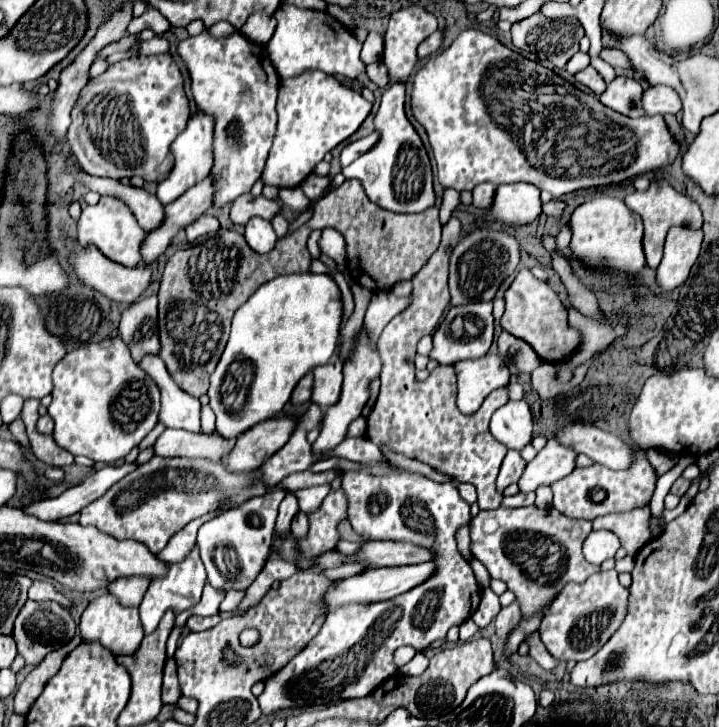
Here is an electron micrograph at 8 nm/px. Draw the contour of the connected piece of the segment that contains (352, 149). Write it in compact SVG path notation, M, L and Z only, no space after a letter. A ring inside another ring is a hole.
M377 132L369 134L367 138L361 138L361 140L355 140L355 142L349 142L340 154L340 163L342 167L349 166L353 160L357 160L357 156L361 156L361 152L369 150L373 144L377 142Z

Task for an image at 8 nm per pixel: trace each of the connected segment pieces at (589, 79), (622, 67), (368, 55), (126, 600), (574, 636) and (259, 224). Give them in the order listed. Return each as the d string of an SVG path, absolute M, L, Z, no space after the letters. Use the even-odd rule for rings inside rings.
M587 66L585 70L577 72L577 74L575 74L575 78L577 78L581 84L585 84L587 88L591 88L595 94L605 92L605 80L601 78L601 74L599 74L593 66Z
M603 48L601 50L601 58L613 66L617 76L633 77L635 69L633 68L633 64L631 64L631 60L629 60L629 56L623 50Z
M369 32L367 40L363 42L363 52L361 52L361 60L369 65L371 62L379 61L383 54L384 39L377 32Z
M127 576L121 580L113 580L109 584L109 594L113 594L123 606L137 608L145 596L145 590L149 588L151 580L145 580L143 576Z
M617 570L591 574L585 582L569 582L557 600L551 604L551 610L543 616L539 634L545 648L557 660L587 660L593 656L621 626L629 606L629 588L621 586L617 580Z
M253 216L247 224L245 224L245 240L247 244L259 252L265 254L273 248L273 244L277 242L277 234L271 228L269 220L263 220L259 216Z

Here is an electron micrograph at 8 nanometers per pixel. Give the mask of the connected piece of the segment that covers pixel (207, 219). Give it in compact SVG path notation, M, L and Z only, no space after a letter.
M203 214L199 220L195 220L191 226L185 228L189 242L195 242L199 236L207 236L207 234L217 234L221 230L221 224L215 216Z

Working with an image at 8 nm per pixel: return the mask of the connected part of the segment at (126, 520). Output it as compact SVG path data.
M153 456L135 472L113 484L101 498L93 500L81 510L81 524L97 526L111 536L141 540L151 552L161 552L169 538L187 522L207 514L219 502L231 500L231 508L247 498L269 492L261 484L257 470L245 474L231 474L219 462L189 460L189 458L161 458Z

